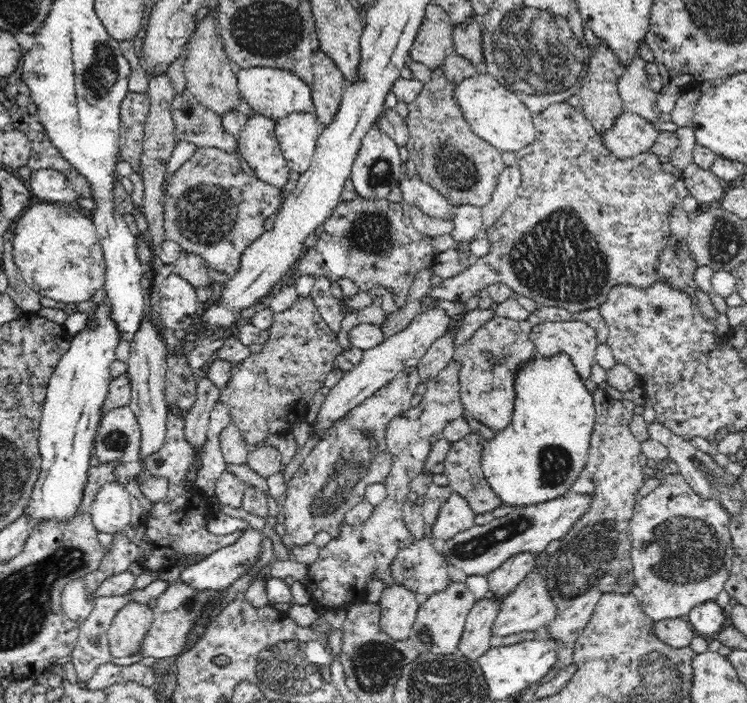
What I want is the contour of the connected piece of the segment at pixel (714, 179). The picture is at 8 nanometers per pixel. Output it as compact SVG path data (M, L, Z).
M691 163L682 172L681 178L685 181L689 194L703 207L716 205L725 196L726 188L722 186L722 179L695 163Z

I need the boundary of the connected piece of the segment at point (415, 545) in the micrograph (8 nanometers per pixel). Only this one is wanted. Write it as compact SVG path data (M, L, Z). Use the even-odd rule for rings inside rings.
M432 536L415 540L392 560L392 575L397 584L418 594L433 595L448 588L453 582L448 568L448 559L434 547Z

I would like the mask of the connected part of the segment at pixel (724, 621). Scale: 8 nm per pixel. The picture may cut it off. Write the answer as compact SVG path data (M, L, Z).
M717 600L696 606L686 617L698 636L712 638L723 632L729 624L728 609L722 608Z

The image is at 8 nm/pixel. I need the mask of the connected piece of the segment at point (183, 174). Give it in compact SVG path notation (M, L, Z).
M200 147L195 156L165 180L163 227L167 239L178 242L184 252L201 256L208 269L236 273L242 254L266 228L266 220L285 202L282 190L242 170L233 152Z

